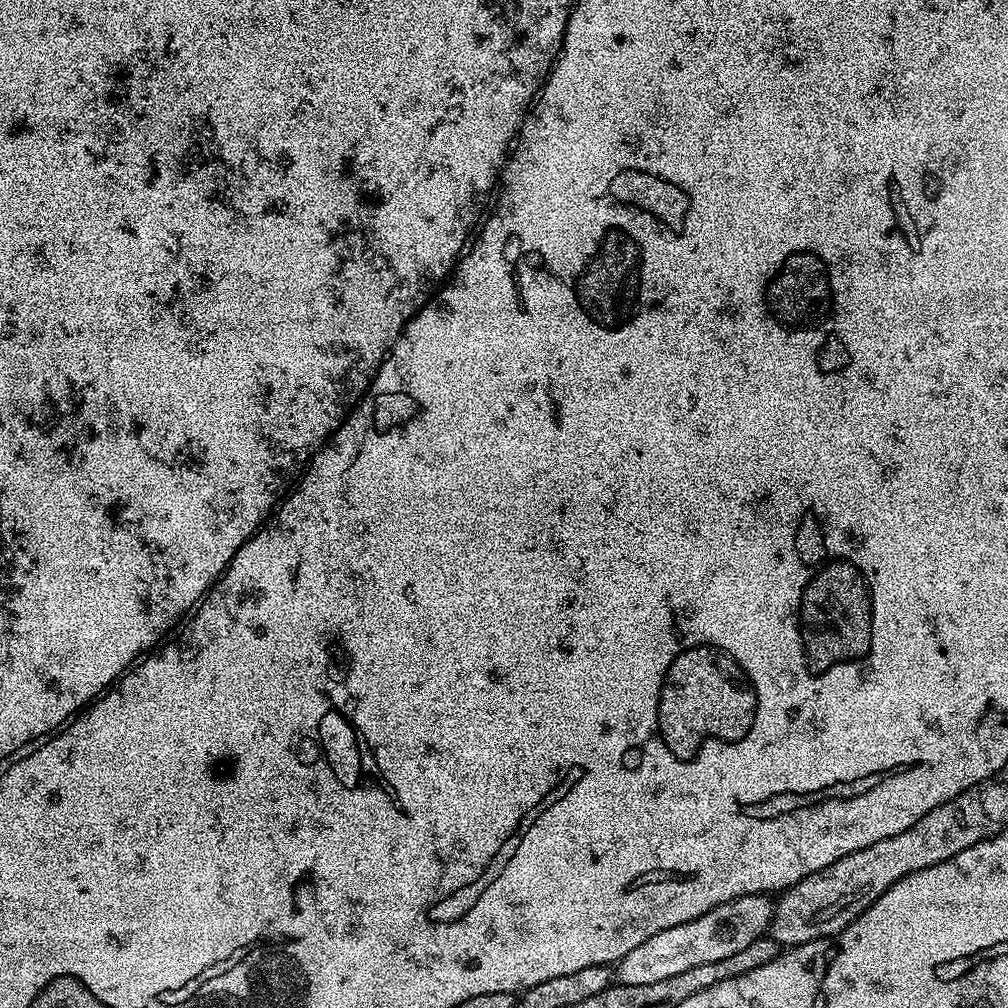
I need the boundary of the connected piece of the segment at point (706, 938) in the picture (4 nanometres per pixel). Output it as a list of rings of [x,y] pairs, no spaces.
[[[767,895],[743,896],[722,906],[714,906],[714,910],[702,914],[702,918],[670,926],[670,930],[658,930],[654,938],[646,938],[646,942],[634,946],[630,954],[619,960],[614,968],[615,979],[626,986],[647,986],[661,978],[683,974],[693,966],[731,958],[771,929],[773,911],[773,901]]]

